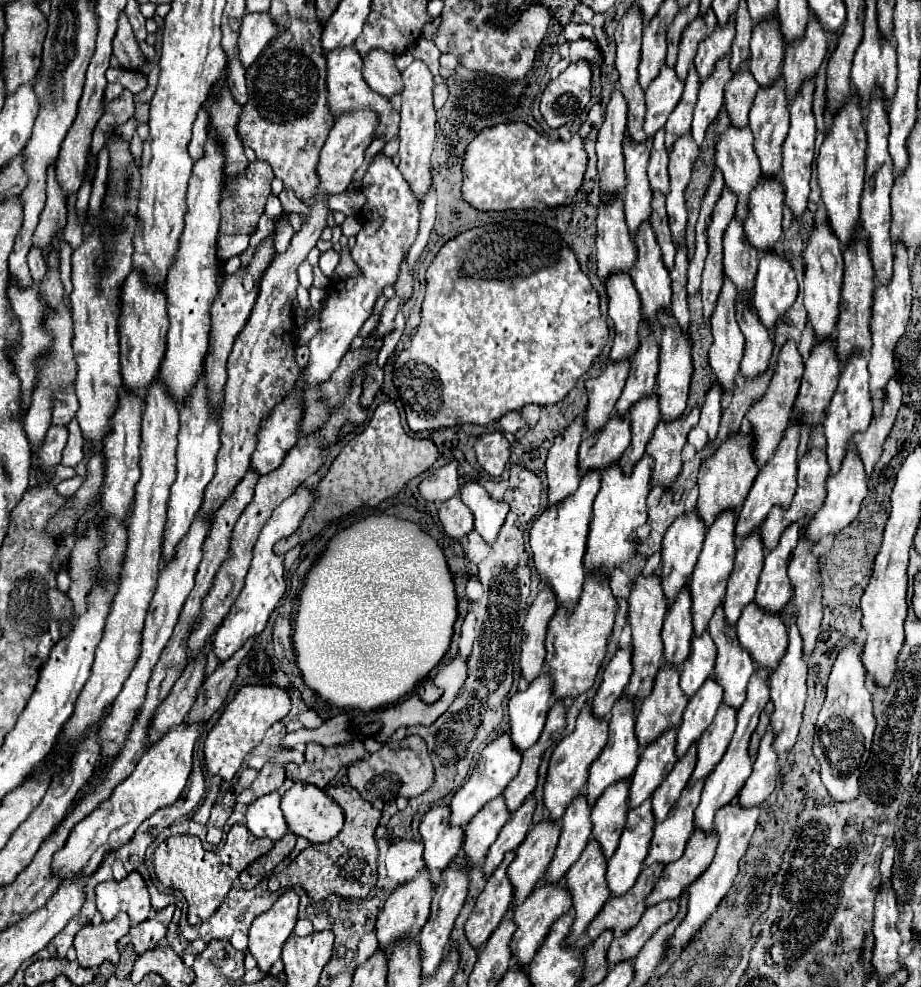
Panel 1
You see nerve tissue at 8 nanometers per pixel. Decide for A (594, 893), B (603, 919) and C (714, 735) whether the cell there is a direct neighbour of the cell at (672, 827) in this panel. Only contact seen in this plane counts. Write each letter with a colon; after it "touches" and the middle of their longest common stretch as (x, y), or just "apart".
A: apart
B: touches (653, 864)
C: touches (695, 782)

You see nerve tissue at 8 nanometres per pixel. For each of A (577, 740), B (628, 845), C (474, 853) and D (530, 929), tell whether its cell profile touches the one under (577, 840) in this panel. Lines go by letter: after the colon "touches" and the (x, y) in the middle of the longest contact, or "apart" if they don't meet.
A: touches (569, 805)
B: apart
C: apart
D: touches (551, 884)

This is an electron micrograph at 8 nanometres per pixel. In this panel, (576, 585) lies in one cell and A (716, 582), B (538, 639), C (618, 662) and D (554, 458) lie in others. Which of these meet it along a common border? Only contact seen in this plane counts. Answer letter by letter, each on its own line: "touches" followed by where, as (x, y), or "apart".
A: apart
B: touches (553, 593)
C: apart
D: touches (568, 495)

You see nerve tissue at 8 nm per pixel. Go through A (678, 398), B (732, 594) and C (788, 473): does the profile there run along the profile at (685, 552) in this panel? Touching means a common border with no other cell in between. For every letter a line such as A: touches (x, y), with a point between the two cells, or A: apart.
A: apart
B: apart
C: apart

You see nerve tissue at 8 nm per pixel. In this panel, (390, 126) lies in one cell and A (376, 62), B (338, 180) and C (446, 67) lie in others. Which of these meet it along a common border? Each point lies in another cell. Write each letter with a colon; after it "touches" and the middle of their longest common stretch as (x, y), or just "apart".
A: touches (369, 85)
B: touches (365, 108)
C: apart

